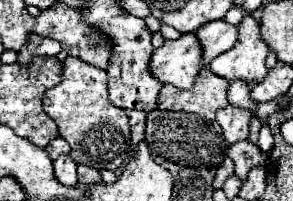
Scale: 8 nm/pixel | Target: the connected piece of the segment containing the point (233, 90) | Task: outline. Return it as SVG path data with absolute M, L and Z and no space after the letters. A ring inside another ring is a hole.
M242 80L230 82L228 100L230 100L230 104L240 106L240 108L248 108L252 112L256 112L256 108L258 108L258 104L254 104L252 98L250 98L250 86L246 82L242 82Z

